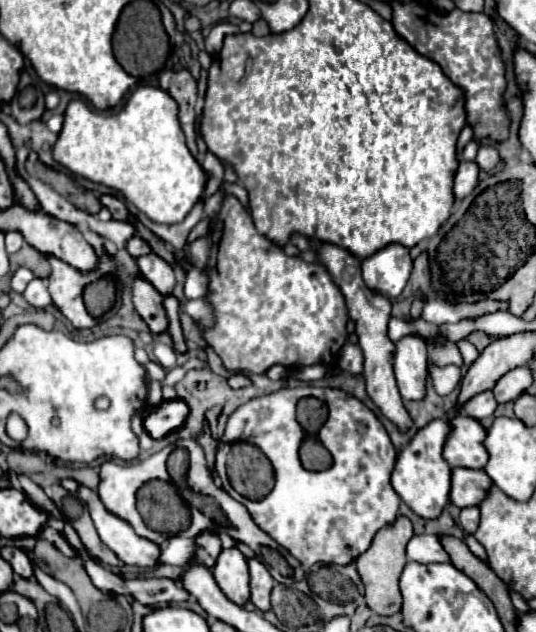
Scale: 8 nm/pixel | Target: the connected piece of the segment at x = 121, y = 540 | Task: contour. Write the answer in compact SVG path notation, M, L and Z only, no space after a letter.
M80 486L78 496L80 496L82 502L86 502L102 542L124 564L132 564L132 566L140 566L140 568L152 568L152 566L158 564L160 546L142 538L142 536L138 536L126 520L108 512L96 490Z

